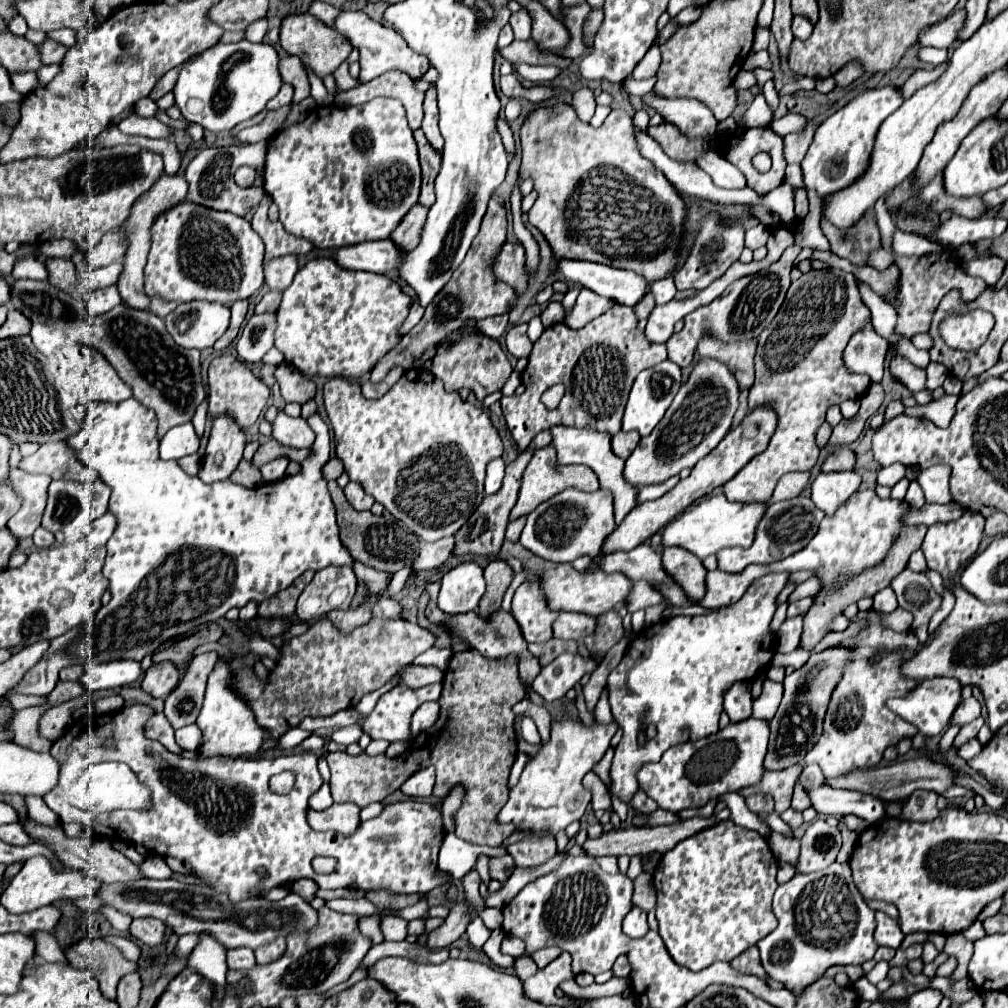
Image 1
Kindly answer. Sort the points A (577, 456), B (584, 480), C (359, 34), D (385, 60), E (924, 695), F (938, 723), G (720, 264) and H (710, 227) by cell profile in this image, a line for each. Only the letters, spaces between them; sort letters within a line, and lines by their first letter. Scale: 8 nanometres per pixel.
A
B
C D
E F
G H

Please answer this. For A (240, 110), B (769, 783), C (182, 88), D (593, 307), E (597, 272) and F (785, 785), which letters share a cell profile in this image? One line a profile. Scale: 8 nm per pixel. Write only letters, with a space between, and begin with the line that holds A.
A C
B F
D
E

